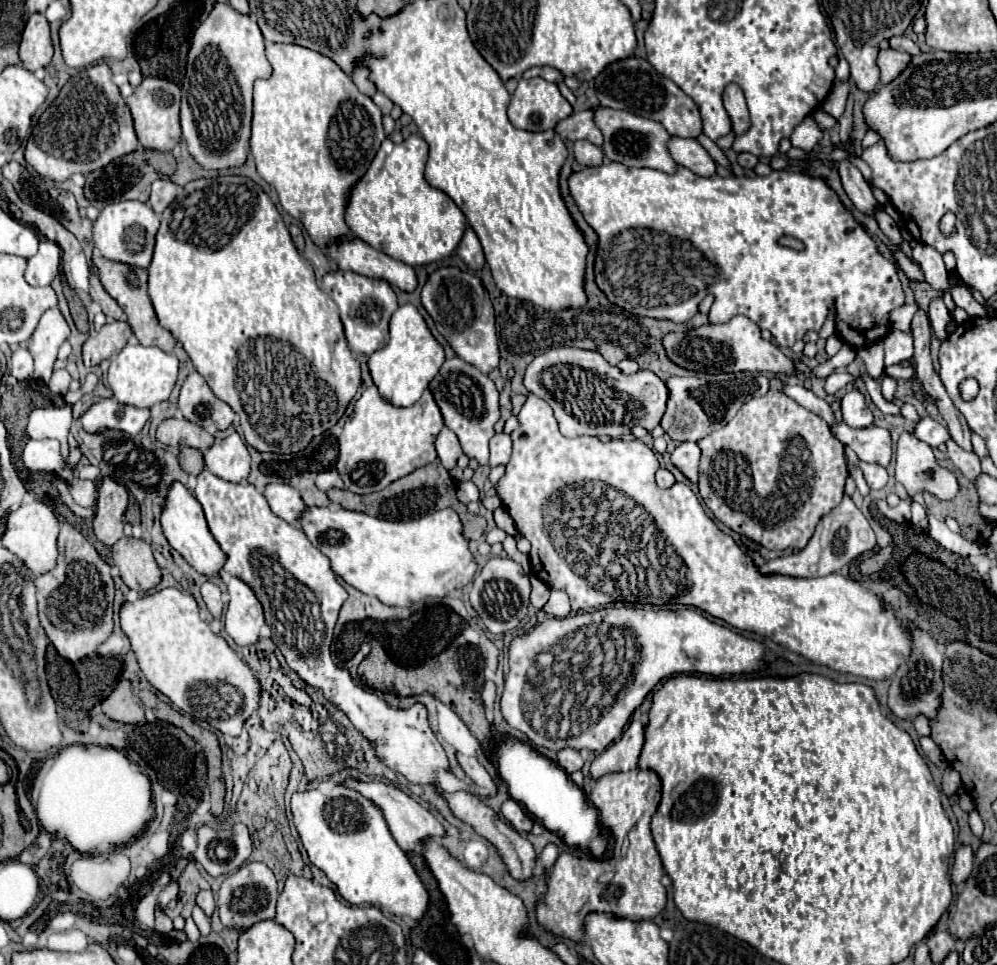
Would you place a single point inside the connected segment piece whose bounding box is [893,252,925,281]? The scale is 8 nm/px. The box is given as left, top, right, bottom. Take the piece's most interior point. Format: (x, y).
(912, 270)

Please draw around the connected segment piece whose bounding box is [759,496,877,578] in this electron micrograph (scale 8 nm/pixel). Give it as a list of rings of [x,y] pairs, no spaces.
[[[845,496],[843,502],[837,508],[833,508],[829,514],[825,514],[821,518],[821,522],[817,524],[815,534],[811,536],[809,544],[803,550],[793,552],[789,556],[775,558],[775,560],[763,564],[759,570],[763,574],[785,574],[785,576],[801,576],[801,578],[827,576],[827,574],[833,574],[833,572],[841,570],[845,564],[849,564],[857,556],[873,550],[875,544],[877,544],[875,542],[875,532],[869,526],[867,518],[853,504],[853,500],[849,496]]]

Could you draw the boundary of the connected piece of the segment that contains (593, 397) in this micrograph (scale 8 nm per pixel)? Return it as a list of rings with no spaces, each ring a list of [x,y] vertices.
[[[571,346],[551,348],[551,350],[539,354],[527,366],[525,388],[529,392],[537,394],[539,398],[543,398],[553,408],[563,436],[569,436],[569,438],[573,438],[573,436],[621,438],[621,436],[631,434],[631,428],[637,424],[651,432],[661,422],[661,416],[665,412],[665,402],[667,402],[667,386],[653,372],[639,370],[635,374],[623,374],[617,366],[611,366],[599,352],[571,348]]]

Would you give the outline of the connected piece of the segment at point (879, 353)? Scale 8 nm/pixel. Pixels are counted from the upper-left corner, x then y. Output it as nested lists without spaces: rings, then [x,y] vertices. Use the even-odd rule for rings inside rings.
[[[877,340],[869,346],[857,350],[859,358],[863,358],[869,376],[877,378],[881,382],[881,372],[883,372],[883,340]]]

